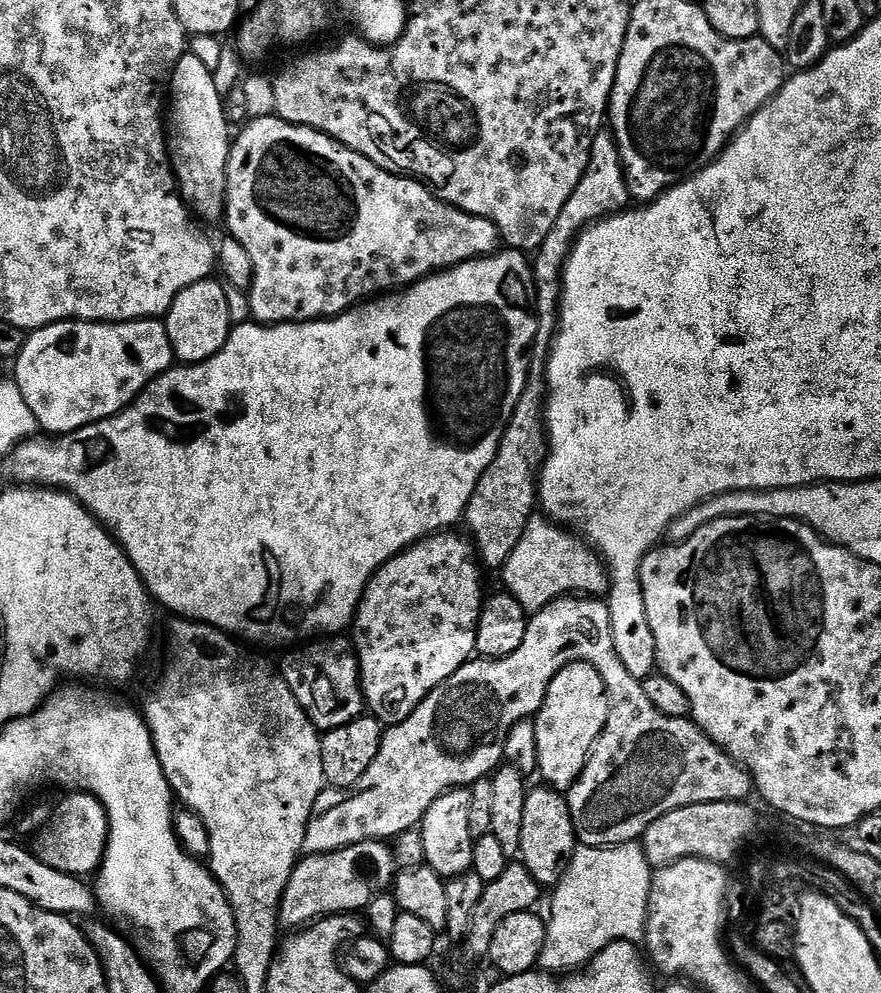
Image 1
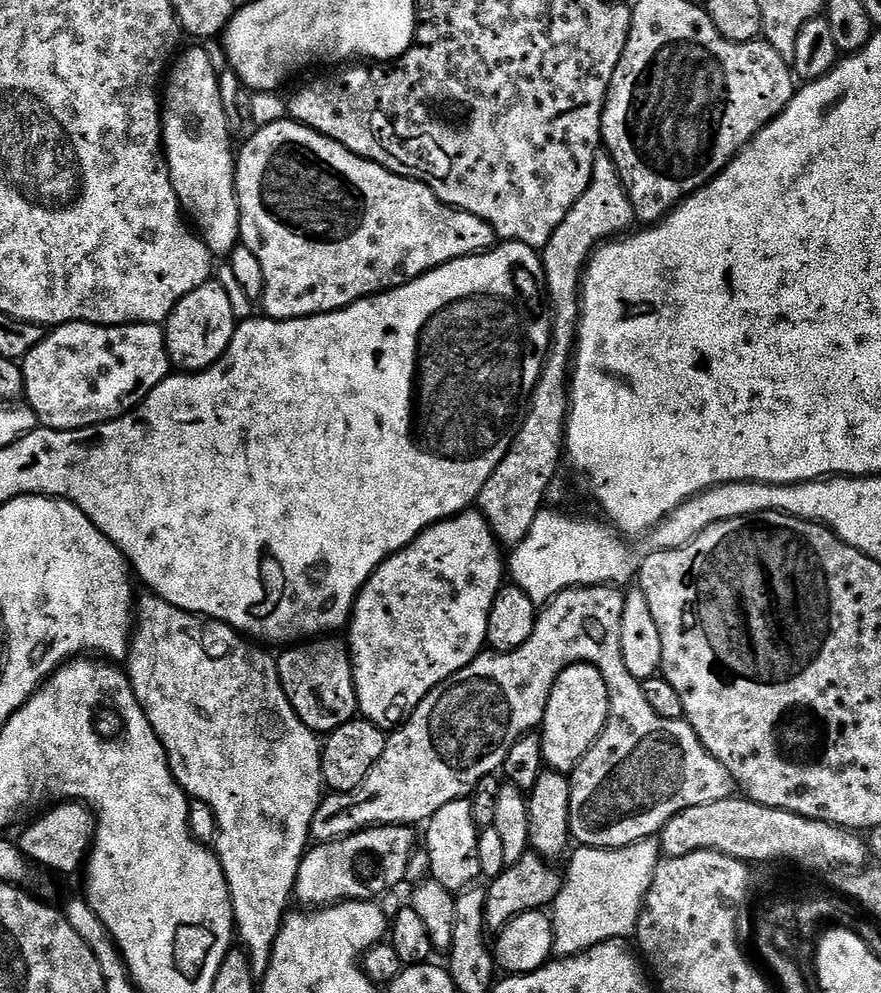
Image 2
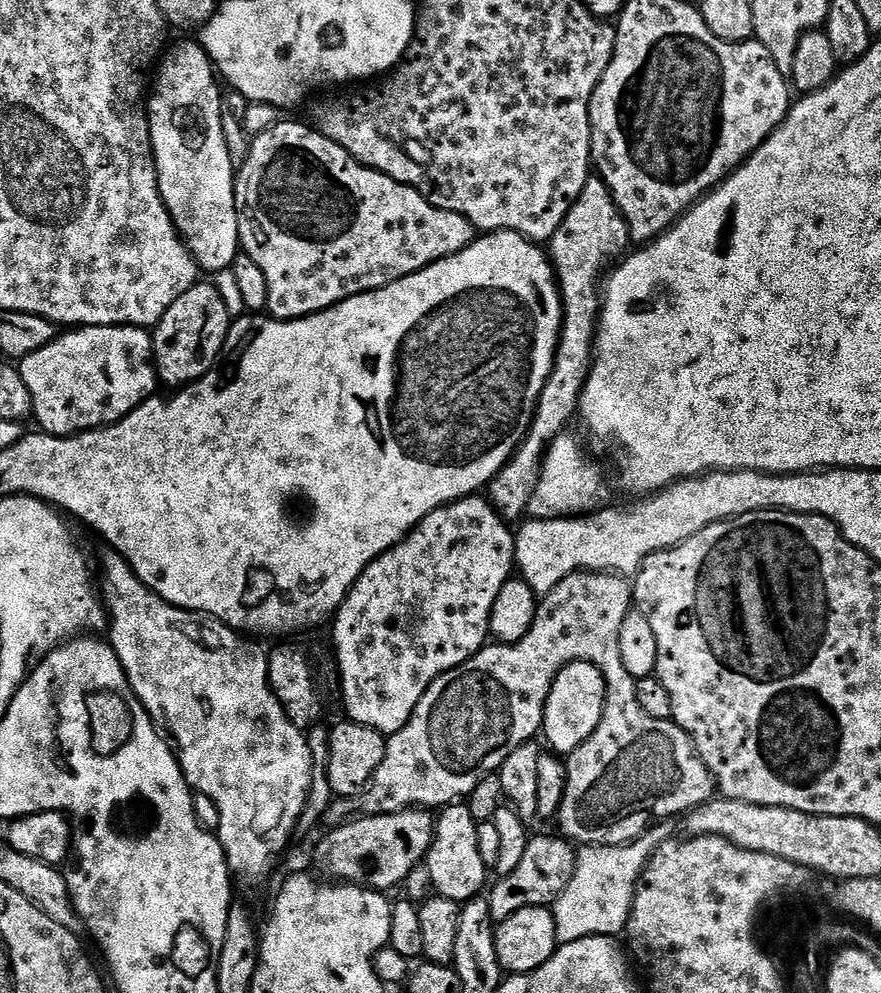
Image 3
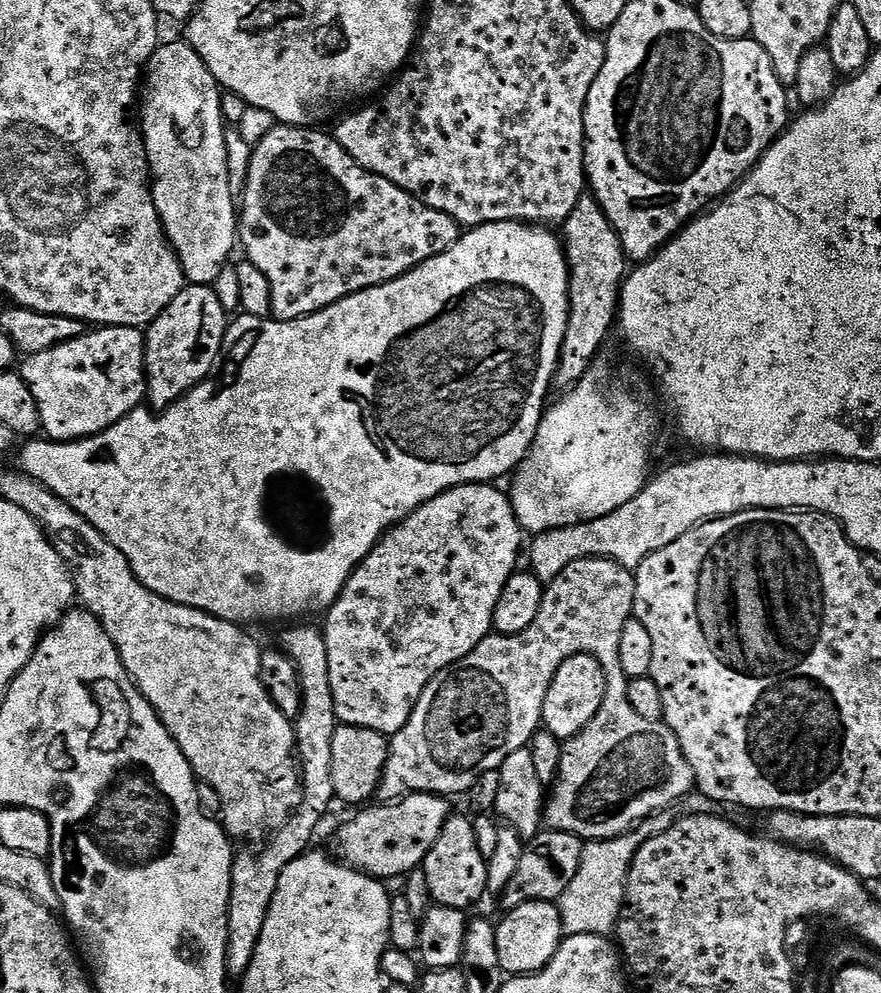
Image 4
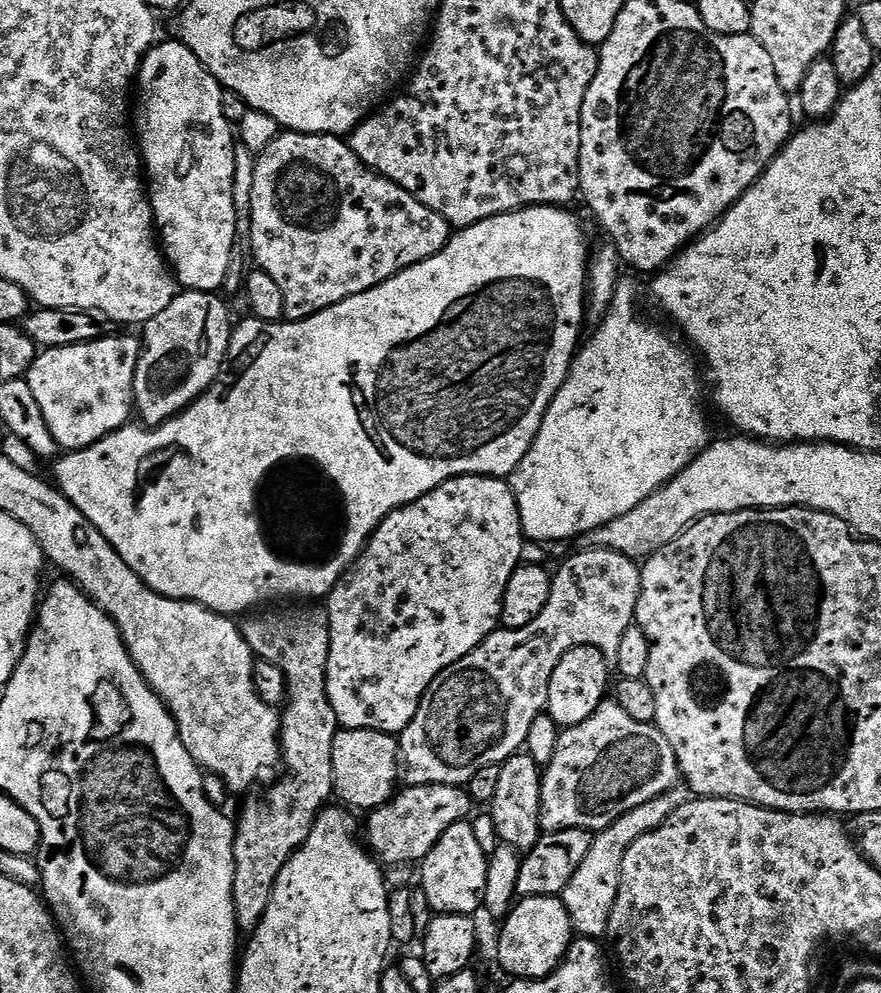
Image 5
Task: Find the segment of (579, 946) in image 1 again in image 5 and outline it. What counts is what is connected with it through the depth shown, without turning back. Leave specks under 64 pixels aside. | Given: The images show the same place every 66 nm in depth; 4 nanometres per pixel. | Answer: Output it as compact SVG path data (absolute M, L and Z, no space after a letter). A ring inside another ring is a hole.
M681 782L658 798L622 814L622 818L615 820L610 827L593 835L590 854L586 854L582 866L578 866L574 878L570 878L562 894L564 905L572 918L573 929L581 937L600 938L607 933L610 914L618 898L620 867L622 858L626 858L626 850L630 850L632 843L642 834L662 826L662 822L666 822L666 818L670 818L670 814L674 814L674 810L678 810L678 806L682 806L689 798L690 789Z

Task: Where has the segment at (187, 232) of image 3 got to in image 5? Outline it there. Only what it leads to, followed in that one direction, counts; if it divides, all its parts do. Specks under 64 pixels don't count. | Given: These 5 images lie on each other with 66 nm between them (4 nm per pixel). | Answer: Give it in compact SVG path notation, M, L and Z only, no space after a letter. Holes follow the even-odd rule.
M172 38L163 44L157 43L140 61L140 71L137 73L136 84L138 92L143 96L142 104L138 112L137 129L139 130L138 142L141 149L142 162L145 166L146 176L148 179L149 200L152 204L153 221L160 229L160 242L162 250L169 263L172 263L174 275L185 289L194 292L216 292L223 287L226 274L229 270L229 264L232 261L233 246L236 241L236 212L233 200L233 178L235 170L235 152L236 136L232 124L222 112L222 91L223 85L208 72L208 68L203 64L195 54L181 44L179 39Z

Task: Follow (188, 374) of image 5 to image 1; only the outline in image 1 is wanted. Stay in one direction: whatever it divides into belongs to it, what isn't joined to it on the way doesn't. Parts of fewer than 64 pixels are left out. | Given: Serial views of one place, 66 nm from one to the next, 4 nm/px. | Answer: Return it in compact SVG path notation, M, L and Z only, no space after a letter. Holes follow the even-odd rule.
M209 278L194 286L186 286L170 306L166 317L168 337L172 343L172 355L181 365L206 362L222 346L234 327L230 318L230 306L226 306L226 290L219 279Z

